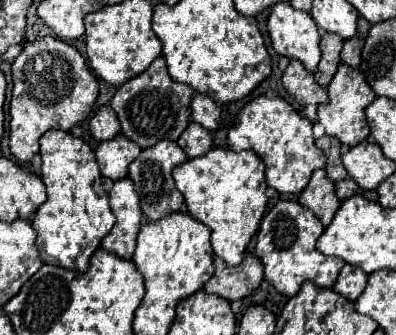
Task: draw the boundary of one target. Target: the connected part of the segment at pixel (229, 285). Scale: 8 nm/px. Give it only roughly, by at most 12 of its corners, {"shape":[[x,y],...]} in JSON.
{"shape":[[245,254],[237,266],[215,256],[207,294],[237,300],[263,280],[263,262]]}

